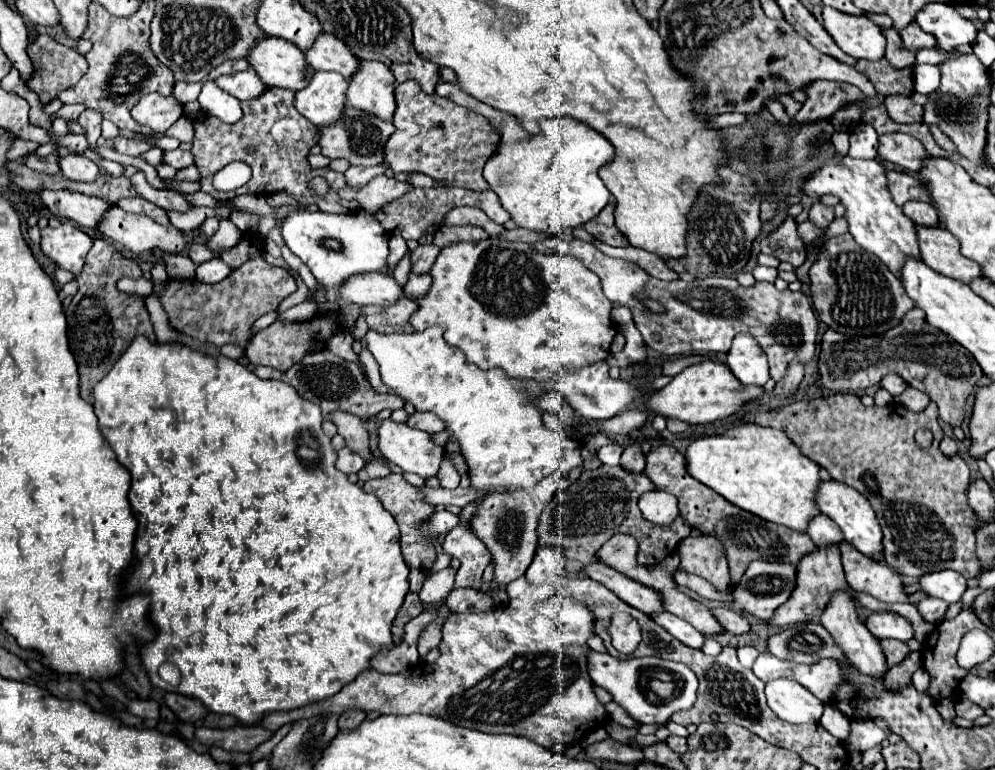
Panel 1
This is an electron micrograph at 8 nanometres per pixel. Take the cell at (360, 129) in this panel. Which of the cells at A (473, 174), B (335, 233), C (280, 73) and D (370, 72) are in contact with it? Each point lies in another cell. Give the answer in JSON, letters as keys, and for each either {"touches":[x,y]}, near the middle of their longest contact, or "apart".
{"A":{"touches":[386,141]},"B":"apart","C":"apart","D":{"touches":[369,113]}}

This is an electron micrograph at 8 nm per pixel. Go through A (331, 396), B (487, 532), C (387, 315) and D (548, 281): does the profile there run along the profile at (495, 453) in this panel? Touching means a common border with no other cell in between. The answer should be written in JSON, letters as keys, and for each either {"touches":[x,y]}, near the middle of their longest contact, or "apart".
{"A":{"touches":[398,396]},"B":{"touches":[506,492]},"C":{"touches":[390,333]},"D":{"touches":[475,364]}}

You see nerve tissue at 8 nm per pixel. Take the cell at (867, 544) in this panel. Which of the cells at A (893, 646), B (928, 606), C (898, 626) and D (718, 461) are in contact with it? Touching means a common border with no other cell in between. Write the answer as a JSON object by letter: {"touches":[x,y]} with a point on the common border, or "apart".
{"A":"apart","B":"apart","C":"apart","D":{"touches":[814,497]}}

